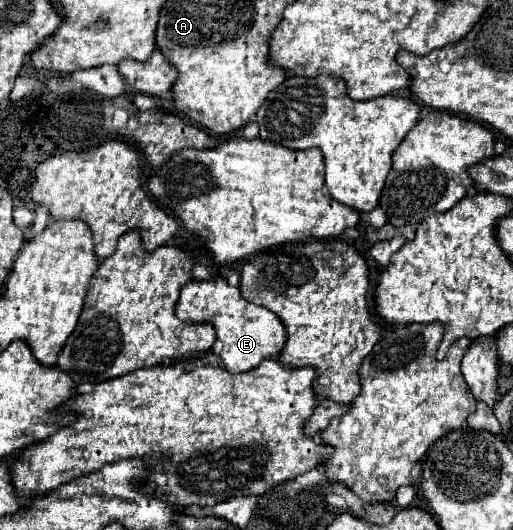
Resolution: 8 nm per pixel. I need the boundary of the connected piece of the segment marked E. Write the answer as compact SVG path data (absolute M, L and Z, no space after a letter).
M211 277L203 281L189 281L181 287L179 301L175 305L175 315L181 321L209 323L217 331L217 339L223 341L221 359L229 373L243 373L257 367L263 359L277 357L285 345L285 327L279 317L265 307L245 301L239 287L227 285L223 277Z

